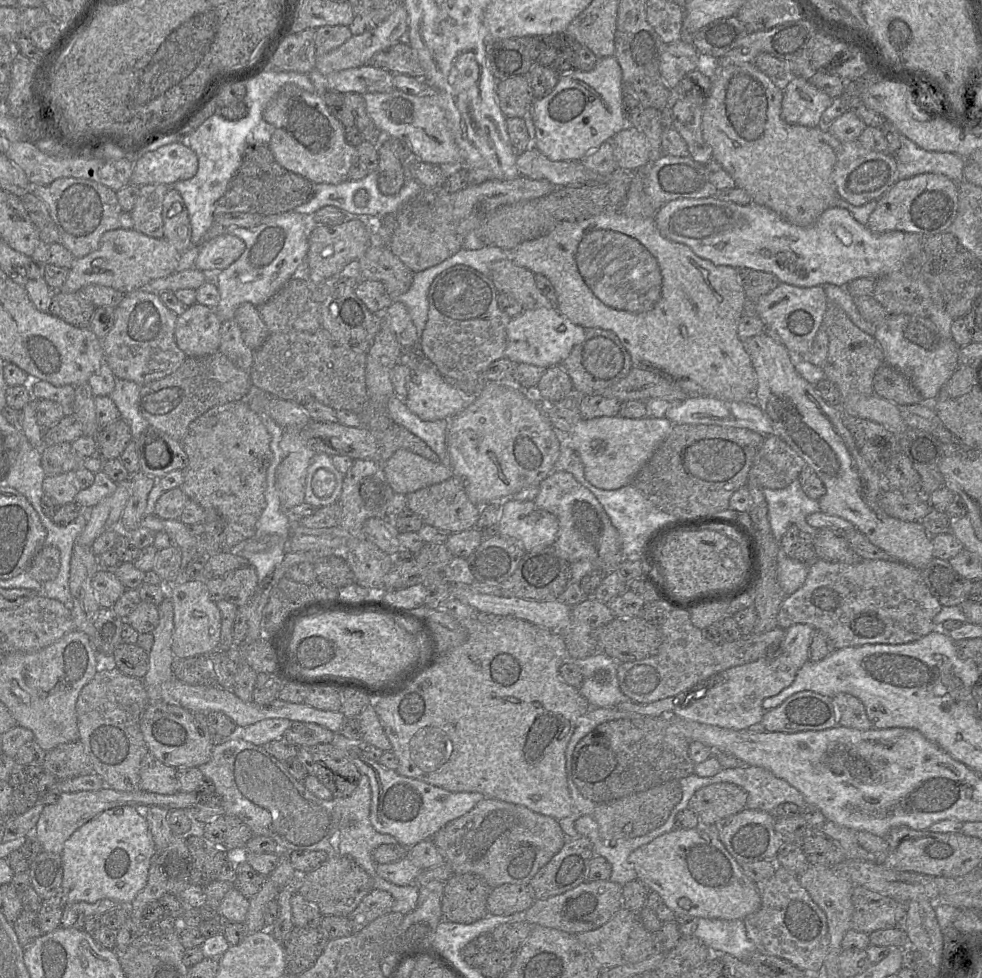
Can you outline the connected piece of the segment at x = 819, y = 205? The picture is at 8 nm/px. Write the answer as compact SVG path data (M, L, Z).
M705 63L705 65L707 67L711 67L712 83L710 93L703 103L702 136L704 141L712 150L713 159L731 175L736 186L744 189L749 194L753 203L774 211L780 217L793 225L808 227L814 224L825 210L836 206L836 199L839 197L833 182L833 169L837 161L838 150L841 142L827 130L827 126L820 125L817 127L805 127L786 123L781 118L783 95L781 83L775 82L766 74L761 72L754 63L734 64L725 67L713 66L713 63Z

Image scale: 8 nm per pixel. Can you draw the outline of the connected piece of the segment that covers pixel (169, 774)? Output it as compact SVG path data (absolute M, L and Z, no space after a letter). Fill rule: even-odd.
M148 752L140 764L139 790L158 794L176 793L176 769L162 763Z

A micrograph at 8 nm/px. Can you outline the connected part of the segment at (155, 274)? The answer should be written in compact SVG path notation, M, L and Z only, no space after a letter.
M135 229L110 230L102 235L97 249L74 260L62 290L80 292L84 287L96 284L128 294L146 288L152 280L175 273L179 255L165 238L153 238Z

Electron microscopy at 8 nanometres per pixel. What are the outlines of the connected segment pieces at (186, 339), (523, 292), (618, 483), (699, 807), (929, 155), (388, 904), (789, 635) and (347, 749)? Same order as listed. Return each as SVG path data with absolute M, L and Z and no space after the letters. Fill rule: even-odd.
M196 303L178 316L176 343L189 358L214 354L219 351L221 327L215 309Z
M511 259L495 261L490 265L489 277L498 292L516 298L524 309L554 307L535 283L535 274L516 265Z
M596 417L581 419L568 434L562 435L562 439L579 455L585 478L592 485L603 490L616 490L633 481L672 427L672 422L665 417Z
M719 782L697 790L687 808L699 818L700 825L714 825L719 820L746 808L747 792L732 783Z
M902 134L900 148L895 156L897 180L935 173L942 174L958 184L964 181L965 158L953 153L926 151Z
M372 889L348 916L354 932L359 932L376 918L391 912L393 897L390 893Z
M807 624L788 627L777 650L768 648L765 657L721 671L700 682L706 687L706 694L686 706L675 709L673 713L687 720L724 729L758 728L765 712L763 701L777 695L793 682L798 670L808 661L809 647L815 631Z
M336 732L332 744L338 748L358 770L368 776L371 787L370 821L373 827L380 833L390 834L398 843L410 848L415 844L432 837L448 822L457 819L482 801L485 796L480 792L453 792L424 781L400 775L396 770L382 766L378 761L372 760L364 755L359 749L358 743L352 741L341 733Z

